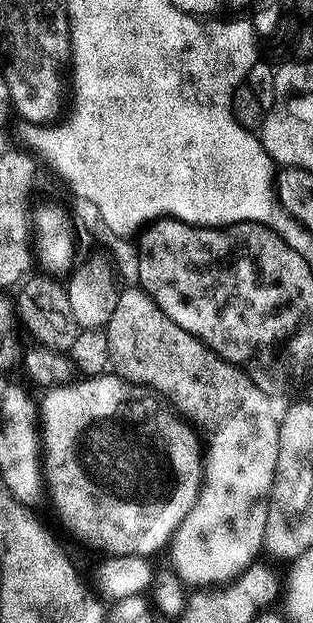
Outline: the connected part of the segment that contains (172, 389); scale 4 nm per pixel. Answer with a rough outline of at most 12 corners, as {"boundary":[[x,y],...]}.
{"boundary":[[140,288],[103,327],[112,369],[203,439],[167,547],[189,588],[258,561],[278,411]]}

